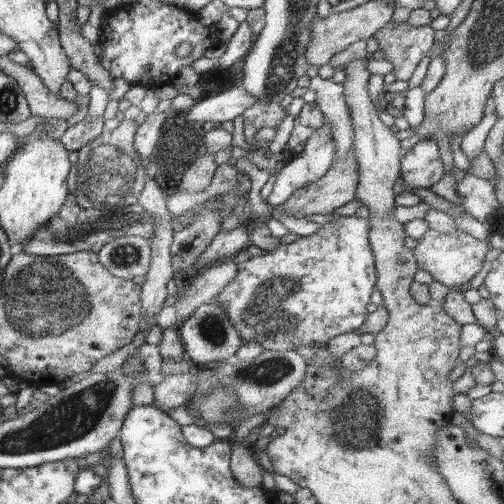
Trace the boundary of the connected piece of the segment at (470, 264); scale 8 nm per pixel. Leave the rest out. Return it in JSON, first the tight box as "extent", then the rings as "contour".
{"extent":[413,228,494,288],"contour":[[[428,228],[425,235],[417,240],[417,245],[413,248],[418,266],[420,269],[429,272],[433,276],[434,281],[447,284],[450,288],[460,287],[464,282],[469,282],[480,270],[488,252],[488,243],[490,237],[494,234],[489,234],[487,241],[480,241],[472,235],[465,233],[464,230],[457,229],[454,233],[439,233],[434,229]]]}

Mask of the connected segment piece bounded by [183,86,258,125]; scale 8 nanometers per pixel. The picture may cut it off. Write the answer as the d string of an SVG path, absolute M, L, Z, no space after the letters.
M236 86L216 96L208 93L197 104L184 111L183 115L188 122L214 122L219 125L226 120L234 120L256 103L256 97L248 95L244 88Z

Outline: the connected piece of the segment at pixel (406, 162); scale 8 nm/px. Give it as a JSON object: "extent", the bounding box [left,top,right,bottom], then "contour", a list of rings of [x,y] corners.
{"extent":[399,139,445,191],"contour":[[[424,139],[409,151],[404,151],[401,160],[399,181],[404,191],[413,188],[431,188],[443,175],[445,169],[440,165],[440,154],[435,139]]]}

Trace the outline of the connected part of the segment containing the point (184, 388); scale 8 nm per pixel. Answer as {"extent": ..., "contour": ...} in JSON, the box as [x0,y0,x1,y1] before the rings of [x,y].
{"extent":[153,370,196,412],"contour":[[[189,370],[185,374],[171,374],[165,379],[153,386],[153,395],[155,406],[164,412],[170,408],[178,408],[186,401],[190,400],[193,392],[196,390],[195,372]]]}

